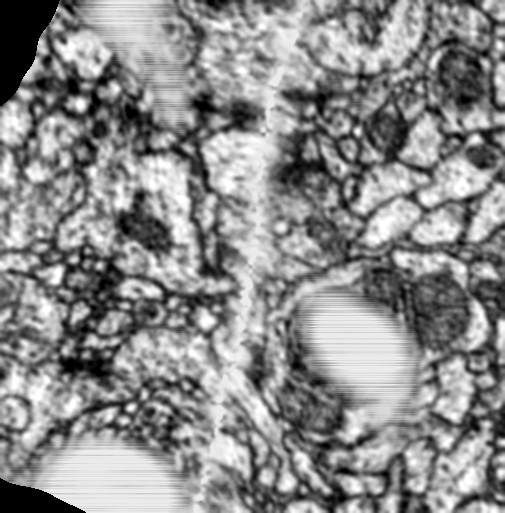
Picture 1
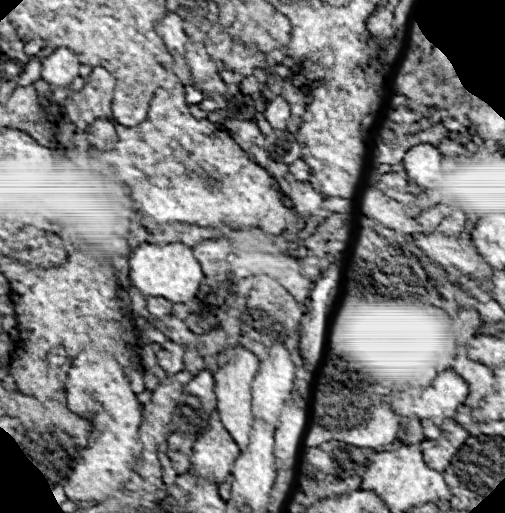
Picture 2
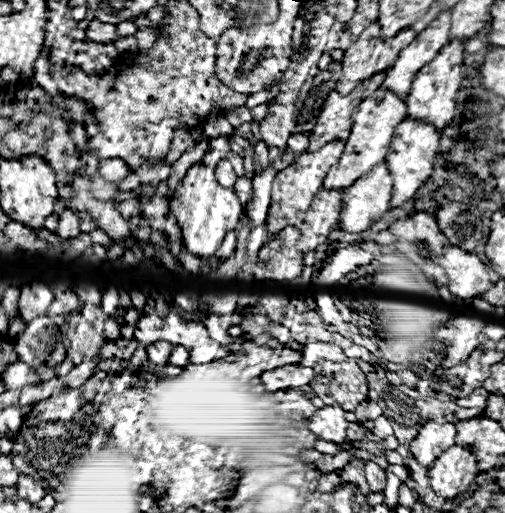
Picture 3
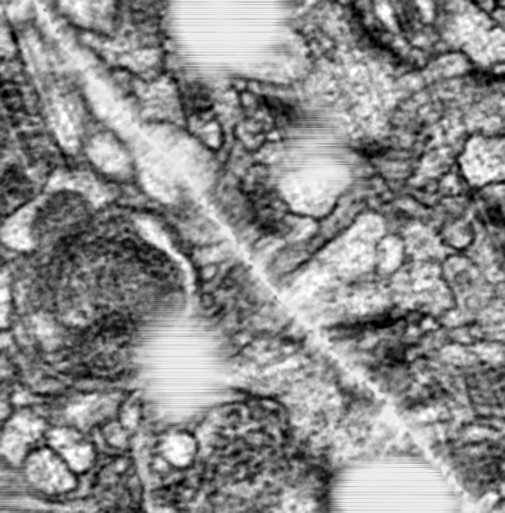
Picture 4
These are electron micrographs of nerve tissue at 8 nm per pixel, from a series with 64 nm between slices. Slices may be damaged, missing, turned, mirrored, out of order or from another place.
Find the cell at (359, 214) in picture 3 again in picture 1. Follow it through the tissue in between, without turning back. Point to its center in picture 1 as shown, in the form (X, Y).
(446, 226)

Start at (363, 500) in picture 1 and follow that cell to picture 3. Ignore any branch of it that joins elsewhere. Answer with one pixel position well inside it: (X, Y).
(485, 437)

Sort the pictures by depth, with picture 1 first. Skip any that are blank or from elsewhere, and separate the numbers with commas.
1, 2, 4, 3

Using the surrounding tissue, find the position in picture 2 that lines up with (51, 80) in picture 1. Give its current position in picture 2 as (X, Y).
(40, 117)

